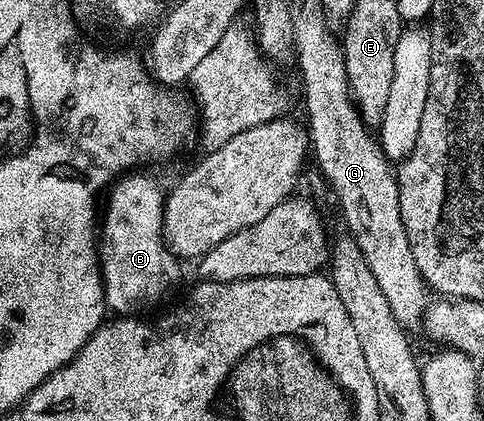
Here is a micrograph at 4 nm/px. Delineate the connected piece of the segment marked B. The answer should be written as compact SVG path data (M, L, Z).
M129 172L108 187L109 199L103 202L103 217L99 222L99 261L101 282L105 285L105 305L117 316L133 316L144 306L161 298L177 282L182 263L165 243L165 200L157 182L145 172Z

